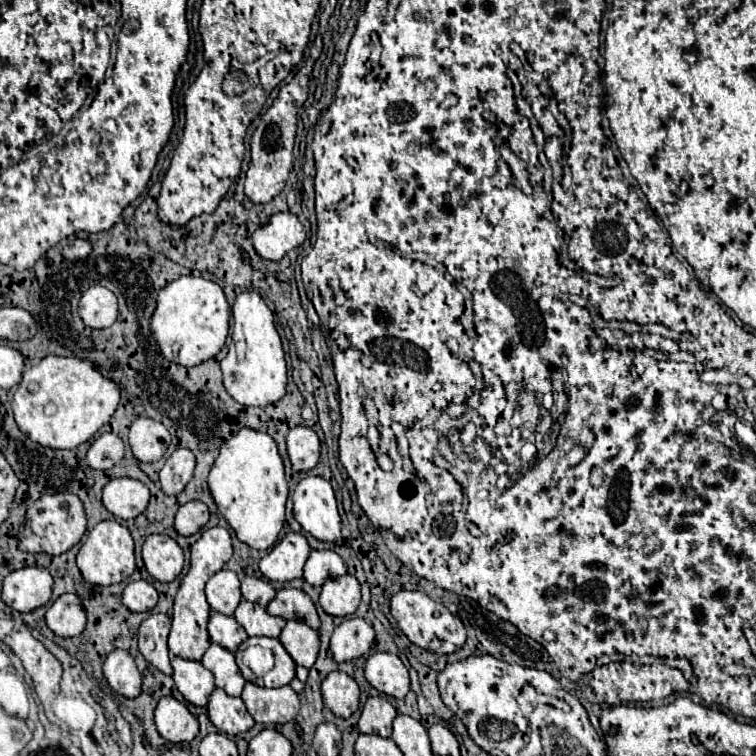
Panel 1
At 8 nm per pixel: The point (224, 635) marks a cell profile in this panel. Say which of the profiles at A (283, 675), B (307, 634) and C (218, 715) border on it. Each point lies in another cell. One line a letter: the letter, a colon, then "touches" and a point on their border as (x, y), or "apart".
A: touches (240, 644)
B: apart
C: apart

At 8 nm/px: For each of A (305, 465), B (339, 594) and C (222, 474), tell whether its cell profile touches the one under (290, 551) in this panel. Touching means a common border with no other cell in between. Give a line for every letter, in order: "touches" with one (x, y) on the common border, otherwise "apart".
A: apart
B: apart
C: touches (273, 546)

